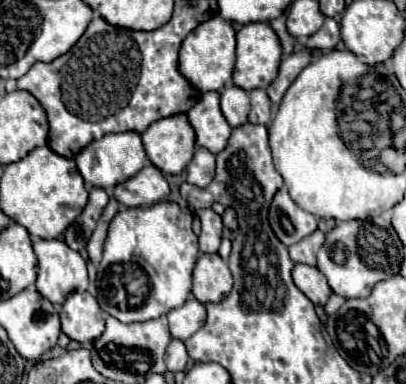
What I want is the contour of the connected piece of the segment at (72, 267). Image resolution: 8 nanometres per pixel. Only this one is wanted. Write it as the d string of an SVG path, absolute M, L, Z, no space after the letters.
M36 240L34 252L38 258L36 288L52 304L62 306L68 294L88 288L86 260L62 240Z

